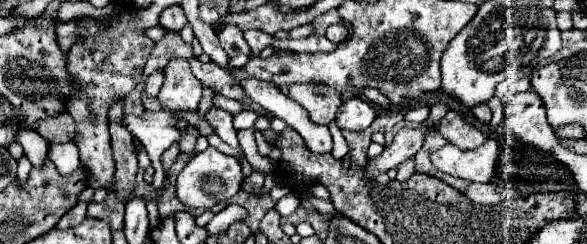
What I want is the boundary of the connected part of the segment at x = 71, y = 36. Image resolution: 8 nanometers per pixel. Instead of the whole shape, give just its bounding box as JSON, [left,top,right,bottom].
[56,19,78,55]

